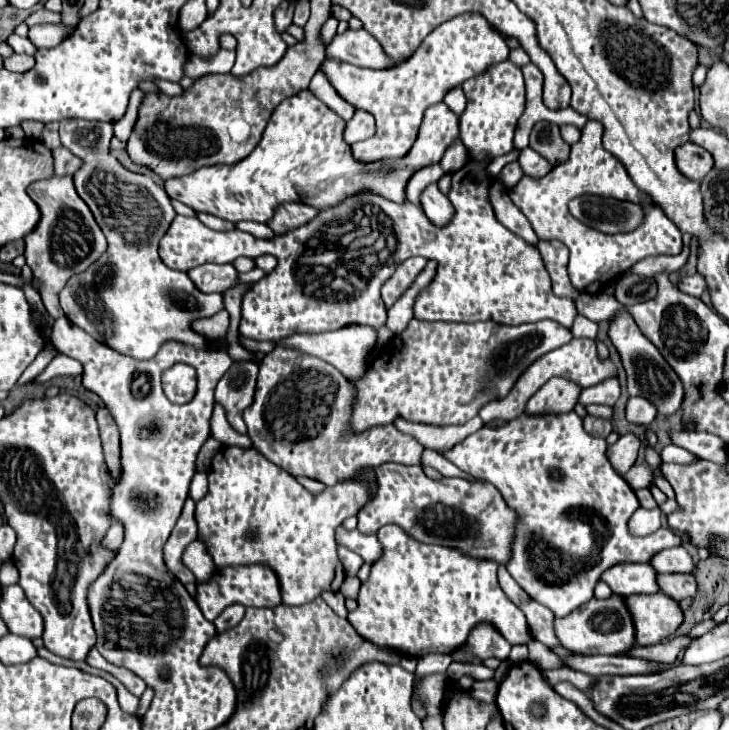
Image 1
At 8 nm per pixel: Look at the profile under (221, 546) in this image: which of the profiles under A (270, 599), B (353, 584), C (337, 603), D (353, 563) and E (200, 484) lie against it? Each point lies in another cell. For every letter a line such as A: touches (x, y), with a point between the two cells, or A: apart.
A: touches (261, 563)
B: touches (341, 582)
C: touches (329, 590)
D: touches (340, 561)
E: touches (207, 487)

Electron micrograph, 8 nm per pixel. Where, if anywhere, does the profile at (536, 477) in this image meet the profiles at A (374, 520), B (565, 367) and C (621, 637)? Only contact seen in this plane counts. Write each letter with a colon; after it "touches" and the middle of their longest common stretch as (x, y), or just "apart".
A: touches (509, 507)
B: touches (515, 418)
C: touches (574, 609)

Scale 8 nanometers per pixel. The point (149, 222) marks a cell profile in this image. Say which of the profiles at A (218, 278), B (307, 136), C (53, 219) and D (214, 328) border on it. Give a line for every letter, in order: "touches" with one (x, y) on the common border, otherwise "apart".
A: touches (198, 289)
B: touches (166, 192)
C: touches (97, 258)
D: touches (201, 318)

